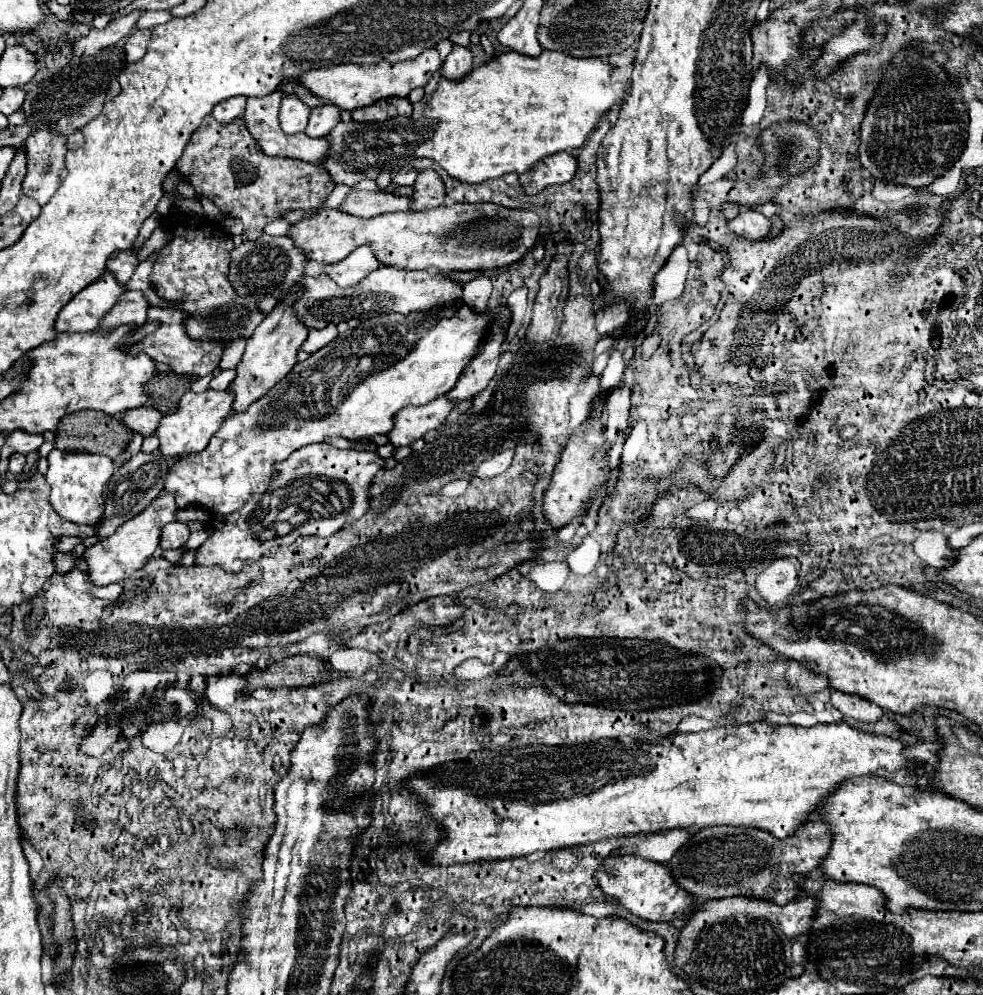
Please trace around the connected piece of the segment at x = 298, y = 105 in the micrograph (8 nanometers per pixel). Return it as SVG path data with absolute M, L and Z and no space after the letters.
M285 95L281 99L281 107L279 107L279 121L281 121L281 129L289 135L293 133L301 133L307 127L307 119L309 119L309 107L295 95Z

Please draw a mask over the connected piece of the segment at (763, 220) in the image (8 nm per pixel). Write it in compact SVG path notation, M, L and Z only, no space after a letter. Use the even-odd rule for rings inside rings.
M747 209L747 211L741 211L733 221L729 221L729 227L739 237L745 237L749 241L759 241L759 239L767 239L771 221L763 213L755 209Z

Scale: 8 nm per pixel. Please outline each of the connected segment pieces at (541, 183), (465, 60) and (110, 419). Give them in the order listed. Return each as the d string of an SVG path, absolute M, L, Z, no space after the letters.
M557 153L535 163L531 171L519 177L519 181L527 195L535 195L549 185L561 185L571 181L575 177L575 171L577 171L577 159L569 153Z
M454 44L453 50L447 55L447 59L441 67L441 75L451 81L461 81L471 71L472 64L472 51L467 47Z
M77 411L77 413L61 419L59 429L57 429L57 437L55 437L55 447L61 451L103 453L115 461L119 455L125 453L131 439L133 439L133 431L129 431L129 427L125 427L125 423L115 419L113 415L99 413L99 411Z

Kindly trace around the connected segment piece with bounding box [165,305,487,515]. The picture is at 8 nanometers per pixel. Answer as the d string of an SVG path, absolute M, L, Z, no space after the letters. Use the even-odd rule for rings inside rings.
M443 305L427 313L395 313L389 315L387 321L371 321L369 325L359 325L357 329L337 335L327 347L311 353L307 361L297 363L289 375L267 391L263 399L251 403L247 411L228 416L201 453L183 455L169 469L165 491L175 491L179 509L195 503L219 515L239 511L251 495L267 489L267 483L275 477L273 465L285 461L299 447L325 441L327 437L361 441L377 433L387 435L393 427L393 417L397 411L407 405L427 405L435 397L447 393L459 379L469 359L477 353L479 345L485 341L485 329L487 321L475 315L467 305Z

